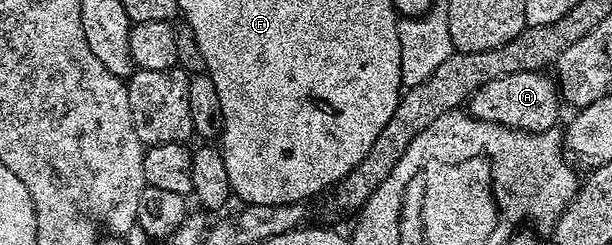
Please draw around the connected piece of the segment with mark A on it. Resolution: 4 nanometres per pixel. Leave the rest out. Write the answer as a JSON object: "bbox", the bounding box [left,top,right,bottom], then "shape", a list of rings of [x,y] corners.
{"bbox":[469,70,561,132],"shape":[[[541,70],[513,72],[513,76],[489,80],[489,84],[485,84],[469,99],[471,117],[528,132],[552,129],[559,118],[559,106],[561,107],[561,95],[556,79],[550,73]]]}

